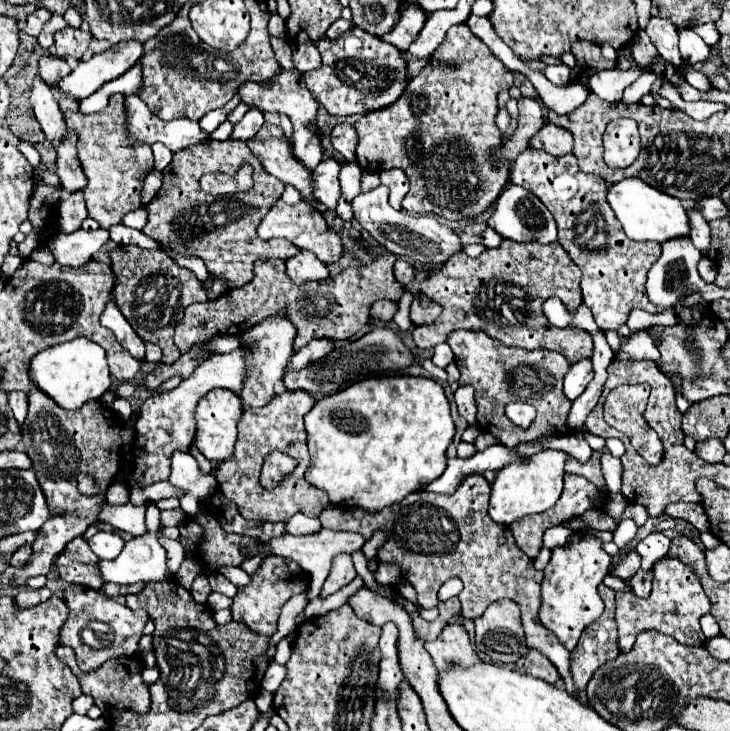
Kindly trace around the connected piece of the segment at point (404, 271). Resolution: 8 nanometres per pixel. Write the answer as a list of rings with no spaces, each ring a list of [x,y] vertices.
[[[398,260],[396,262],[396,280],[402,284],[402,286],[408,286],[412,280],[414,280],[414,276],[416,276],[416,270],[414,270],[414,266],[412,264],[408,264],[408,262],[404,262],[404,260]]]

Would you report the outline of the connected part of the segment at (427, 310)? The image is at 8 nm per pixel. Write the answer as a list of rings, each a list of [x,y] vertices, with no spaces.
[[[416,294],[410,306],[410,320],[420,326],[420,324],[430,324],[438,318],[440,308],[434,306],[434,302],[428,302],[428,298],[424,298],[422,294]]]

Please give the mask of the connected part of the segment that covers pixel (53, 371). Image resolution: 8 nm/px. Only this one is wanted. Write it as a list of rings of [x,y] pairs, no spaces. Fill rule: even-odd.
[[[76,338],[38,352],[30,362],[28,376],[38,390],[50,396],[64,410],[76,410],[88,400],[98,400],[112,384],[104,348],[88,342],[88,338]]]

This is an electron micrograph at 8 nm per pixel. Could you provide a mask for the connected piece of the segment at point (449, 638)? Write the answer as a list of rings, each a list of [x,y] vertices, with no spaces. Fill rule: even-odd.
[[[456,622],[448,624],[440,632],[440,636],[434,642],[426,642],[424,648],[434,658],[438,670],[444,670],[452,664],[470,666],[472,662],[478,662],[478,656],[470,644],[466,628]]]

